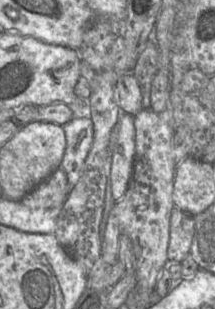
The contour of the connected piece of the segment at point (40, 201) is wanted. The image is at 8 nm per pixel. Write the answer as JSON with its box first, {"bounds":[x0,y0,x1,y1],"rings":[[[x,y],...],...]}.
{"bounds":[21,167,69,209],"rings":[[[58,167],[21,200],[32,209],[62,207],[69,194],[66,172]]]}

